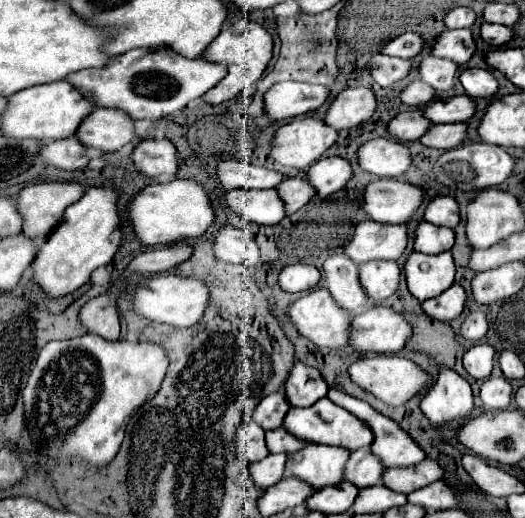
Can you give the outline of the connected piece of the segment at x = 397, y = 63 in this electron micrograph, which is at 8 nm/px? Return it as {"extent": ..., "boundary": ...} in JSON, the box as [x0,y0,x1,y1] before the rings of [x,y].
{"extent":[371,53,411,87],"boundary":[[[377,53],[371,59],[371,77],[381,85],[381,87],[393,87],[395,83],[403,81],[411,71],[411,61],[399,59],[399,57],[389,57]]]}

